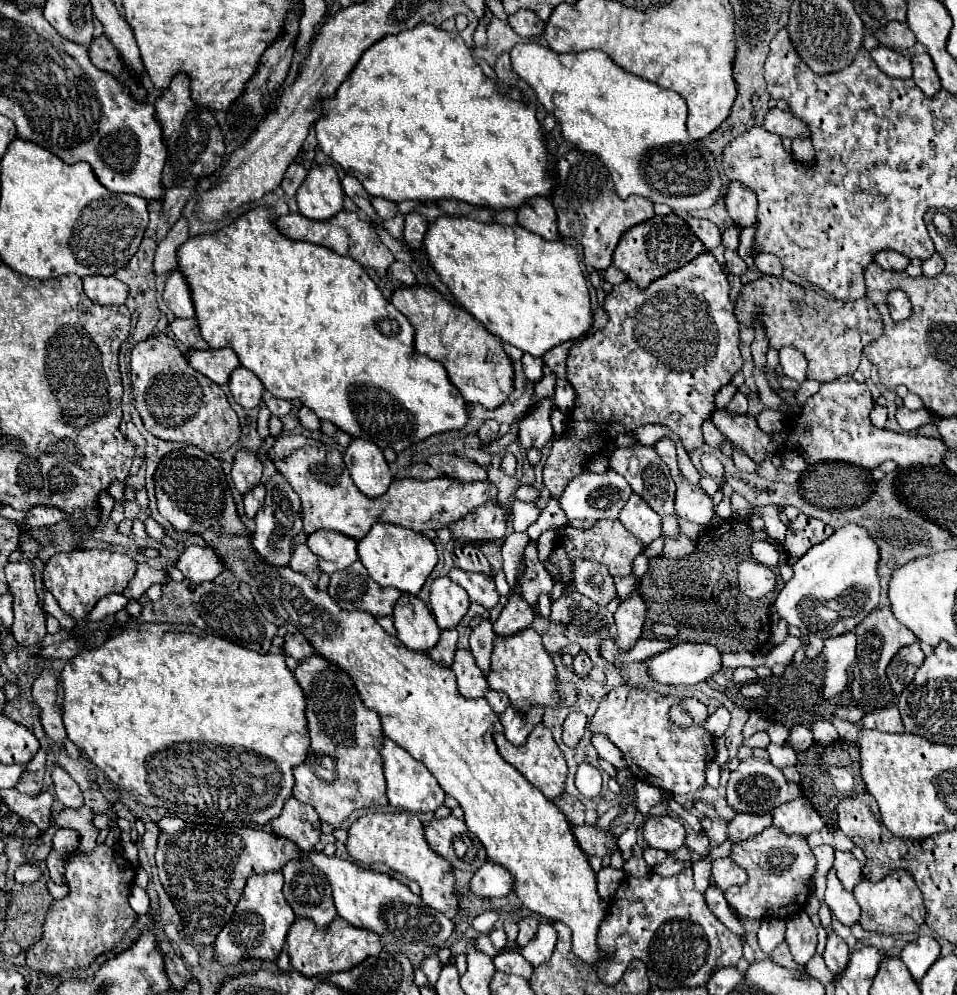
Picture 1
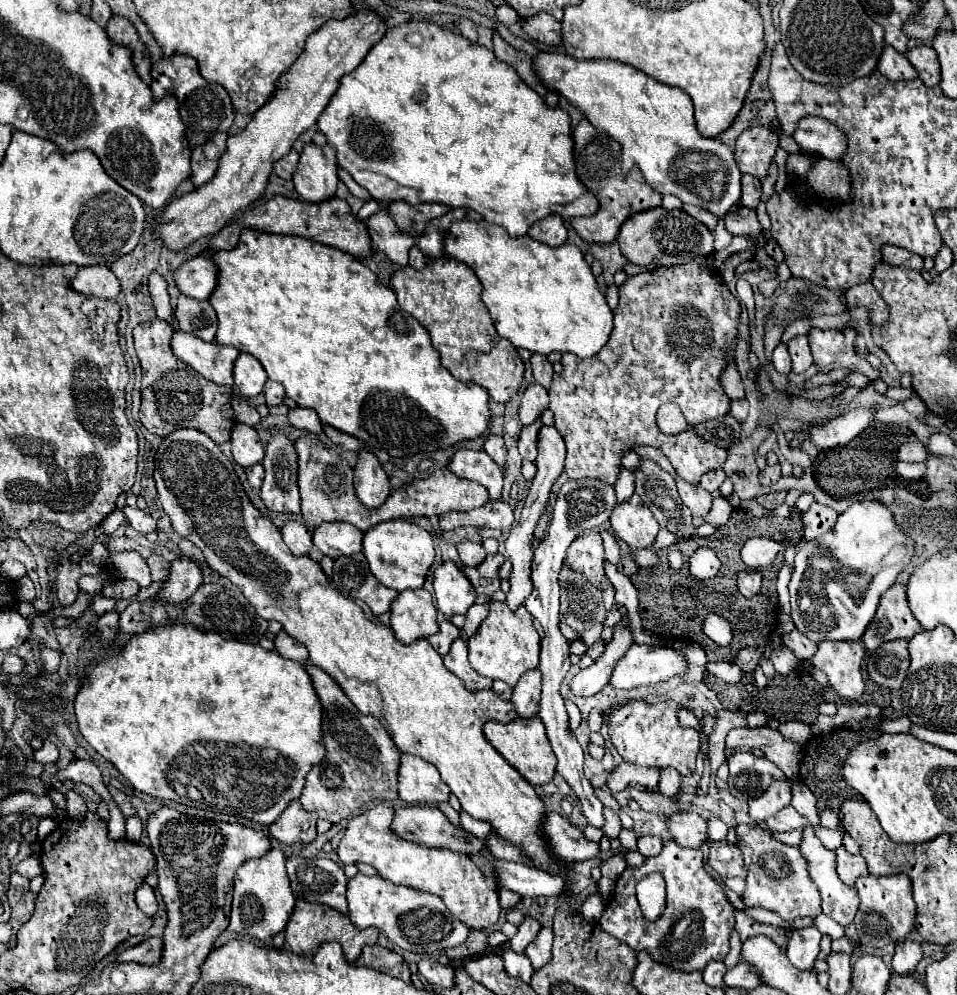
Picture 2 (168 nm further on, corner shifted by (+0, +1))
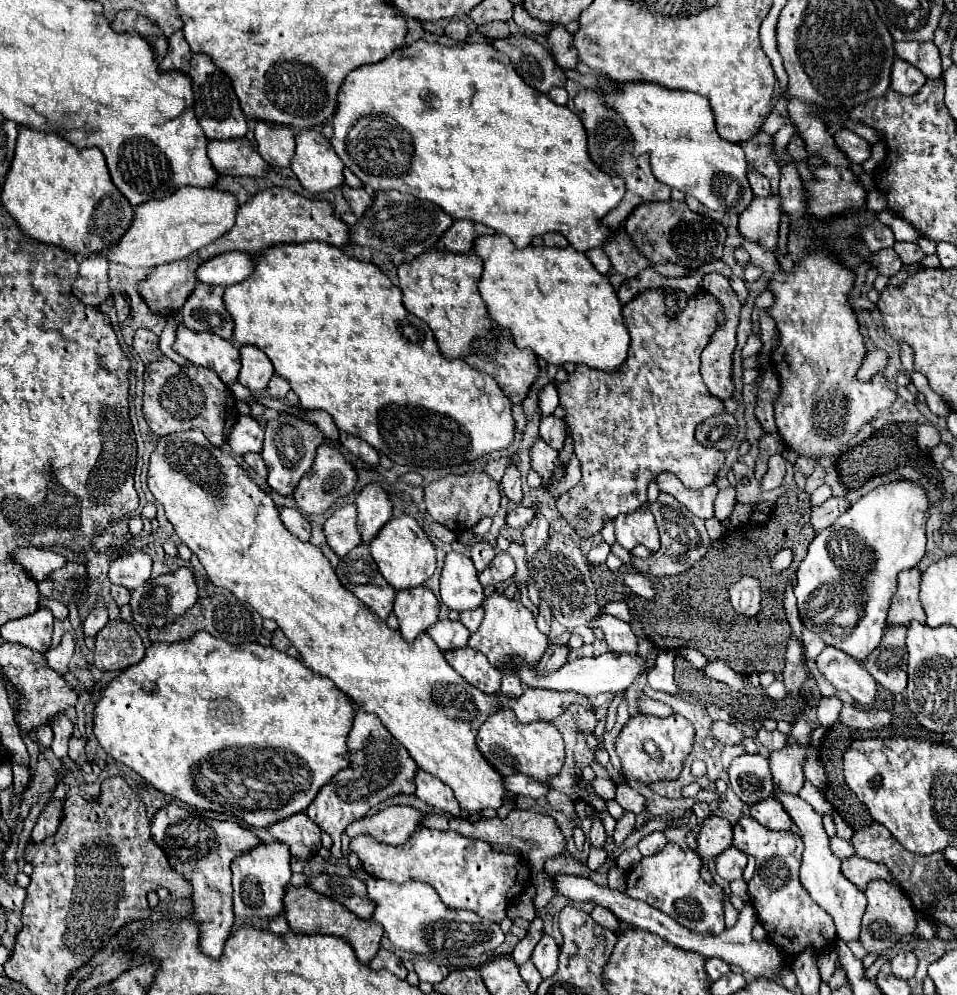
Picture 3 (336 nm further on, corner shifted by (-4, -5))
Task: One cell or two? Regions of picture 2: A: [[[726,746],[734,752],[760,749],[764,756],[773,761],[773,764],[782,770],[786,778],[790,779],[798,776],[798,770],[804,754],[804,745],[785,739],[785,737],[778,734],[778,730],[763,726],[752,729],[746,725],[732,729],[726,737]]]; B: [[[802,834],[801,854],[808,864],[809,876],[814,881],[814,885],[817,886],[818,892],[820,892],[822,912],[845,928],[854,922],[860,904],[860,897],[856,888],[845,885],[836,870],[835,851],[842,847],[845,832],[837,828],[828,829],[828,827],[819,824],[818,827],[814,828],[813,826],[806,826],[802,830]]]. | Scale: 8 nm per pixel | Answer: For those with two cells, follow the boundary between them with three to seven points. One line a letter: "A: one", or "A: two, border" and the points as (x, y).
A: one
B: two, border (814, 828), (813, 833), (816, 838), (834, 852)

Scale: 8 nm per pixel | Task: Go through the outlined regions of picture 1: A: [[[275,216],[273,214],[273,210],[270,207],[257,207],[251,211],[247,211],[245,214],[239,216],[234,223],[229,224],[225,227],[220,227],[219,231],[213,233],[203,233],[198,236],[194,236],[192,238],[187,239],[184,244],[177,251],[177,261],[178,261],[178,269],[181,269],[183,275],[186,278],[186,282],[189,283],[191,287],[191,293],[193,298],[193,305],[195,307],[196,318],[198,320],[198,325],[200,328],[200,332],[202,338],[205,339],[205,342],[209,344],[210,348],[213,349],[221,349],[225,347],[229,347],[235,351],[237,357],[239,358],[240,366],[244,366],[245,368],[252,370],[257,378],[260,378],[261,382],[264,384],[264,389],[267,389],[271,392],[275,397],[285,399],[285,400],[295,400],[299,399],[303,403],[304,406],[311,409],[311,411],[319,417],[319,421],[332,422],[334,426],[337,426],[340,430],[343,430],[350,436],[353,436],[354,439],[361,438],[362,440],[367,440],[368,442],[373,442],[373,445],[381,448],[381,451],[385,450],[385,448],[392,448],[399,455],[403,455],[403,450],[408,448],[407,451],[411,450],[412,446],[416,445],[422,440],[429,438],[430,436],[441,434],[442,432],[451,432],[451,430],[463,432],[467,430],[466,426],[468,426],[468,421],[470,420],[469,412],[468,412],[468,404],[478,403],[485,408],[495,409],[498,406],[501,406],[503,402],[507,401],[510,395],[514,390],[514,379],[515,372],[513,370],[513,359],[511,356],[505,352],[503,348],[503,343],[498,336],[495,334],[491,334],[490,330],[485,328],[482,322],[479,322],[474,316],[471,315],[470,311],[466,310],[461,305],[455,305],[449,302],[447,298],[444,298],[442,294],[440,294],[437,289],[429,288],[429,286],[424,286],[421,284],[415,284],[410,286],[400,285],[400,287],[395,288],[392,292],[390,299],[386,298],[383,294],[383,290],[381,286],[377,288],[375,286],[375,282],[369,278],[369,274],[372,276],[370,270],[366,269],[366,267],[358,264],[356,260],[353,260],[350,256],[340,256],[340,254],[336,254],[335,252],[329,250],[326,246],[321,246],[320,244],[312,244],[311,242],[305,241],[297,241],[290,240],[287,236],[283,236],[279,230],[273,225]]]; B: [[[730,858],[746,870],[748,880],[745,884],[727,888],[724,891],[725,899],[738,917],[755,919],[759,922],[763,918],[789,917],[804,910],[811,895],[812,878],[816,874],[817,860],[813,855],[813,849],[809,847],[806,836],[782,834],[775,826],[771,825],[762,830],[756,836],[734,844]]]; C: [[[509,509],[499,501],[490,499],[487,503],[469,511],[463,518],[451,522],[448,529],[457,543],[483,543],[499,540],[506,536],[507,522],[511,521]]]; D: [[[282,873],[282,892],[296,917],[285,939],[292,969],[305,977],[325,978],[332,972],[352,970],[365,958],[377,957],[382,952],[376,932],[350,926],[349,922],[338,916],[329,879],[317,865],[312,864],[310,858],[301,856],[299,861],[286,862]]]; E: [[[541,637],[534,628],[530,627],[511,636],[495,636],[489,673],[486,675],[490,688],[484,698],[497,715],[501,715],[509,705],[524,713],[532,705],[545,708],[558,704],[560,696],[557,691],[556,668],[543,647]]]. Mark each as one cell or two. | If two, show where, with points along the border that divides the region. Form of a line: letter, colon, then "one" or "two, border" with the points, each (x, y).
A: two, border (390, 299), (414, 329), (414, 348), (442, 364), (450, 381), (468, 403)
B: one
C: one
D: two, border (337, 914), (327, 925), (321, 928), (308, 917), (296, 917)
E: two, border (490, 687), (502, 691), (508, 697), (510, 704)

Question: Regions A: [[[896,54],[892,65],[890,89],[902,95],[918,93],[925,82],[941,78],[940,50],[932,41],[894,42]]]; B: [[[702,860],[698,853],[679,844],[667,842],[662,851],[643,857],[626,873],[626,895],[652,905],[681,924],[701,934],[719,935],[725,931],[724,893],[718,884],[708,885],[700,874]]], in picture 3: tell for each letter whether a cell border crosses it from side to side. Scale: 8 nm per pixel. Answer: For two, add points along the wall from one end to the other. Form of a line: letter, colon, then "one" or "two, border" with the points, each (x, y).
A: two, border (896, 58), (899, 57), (910, 62), (928, 79)
B: one

